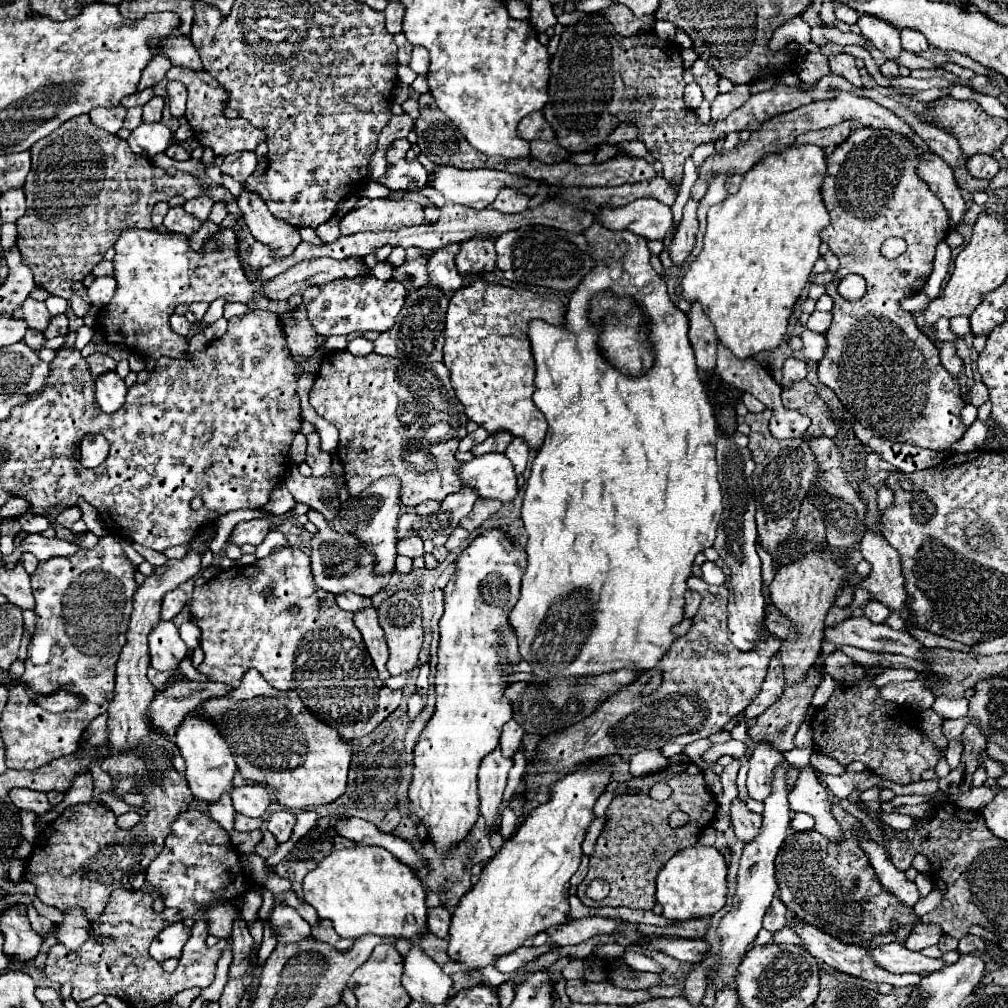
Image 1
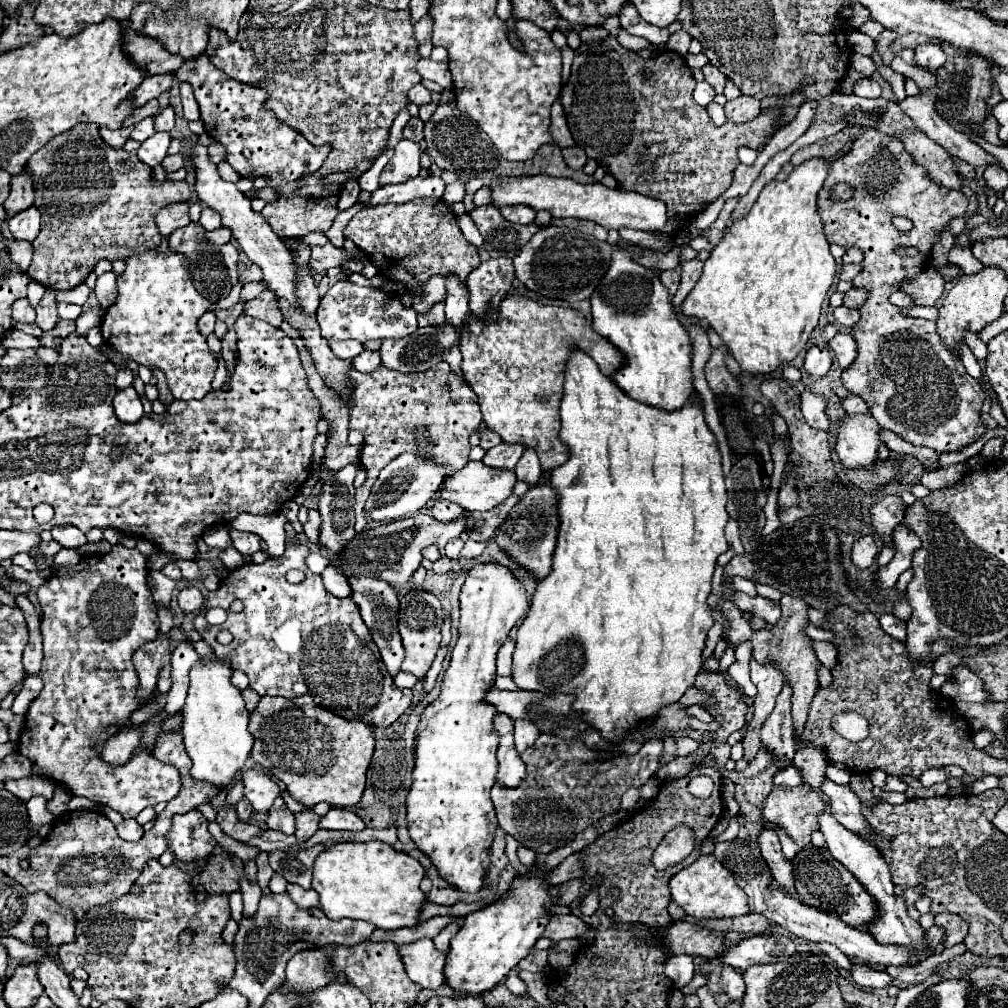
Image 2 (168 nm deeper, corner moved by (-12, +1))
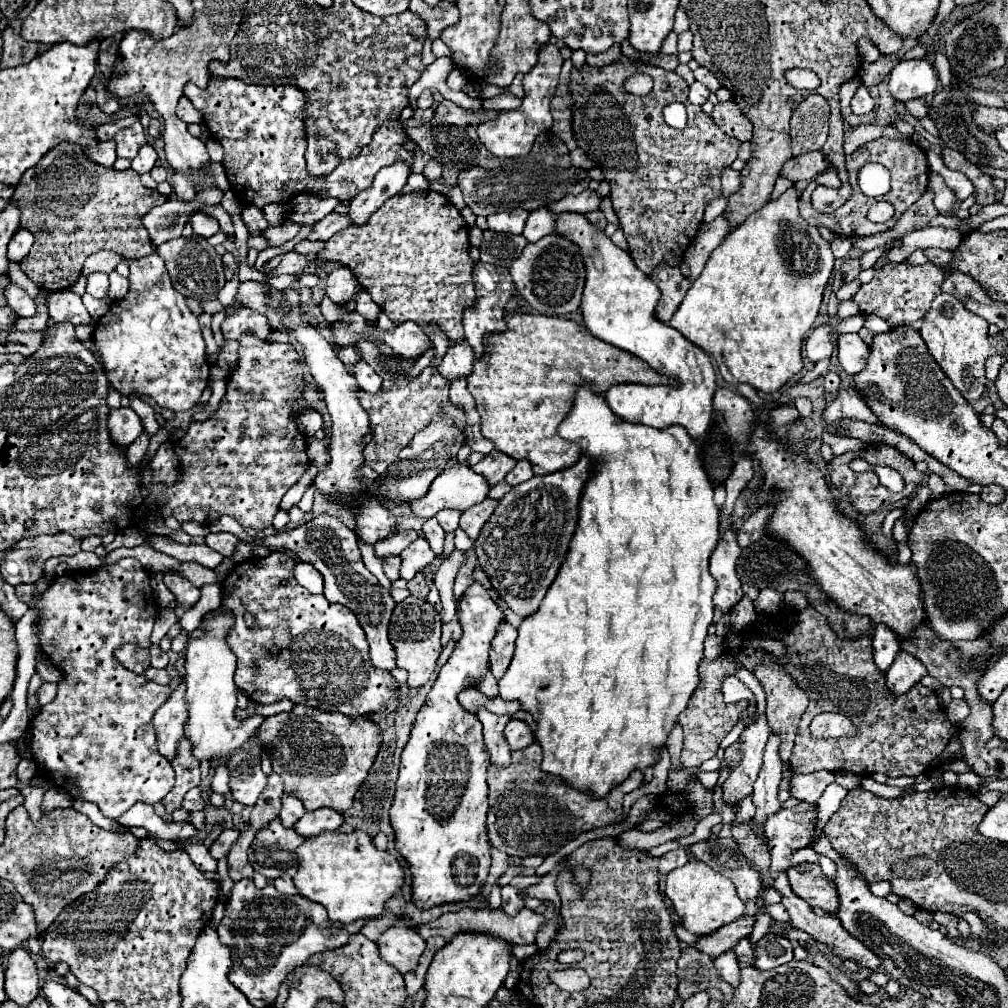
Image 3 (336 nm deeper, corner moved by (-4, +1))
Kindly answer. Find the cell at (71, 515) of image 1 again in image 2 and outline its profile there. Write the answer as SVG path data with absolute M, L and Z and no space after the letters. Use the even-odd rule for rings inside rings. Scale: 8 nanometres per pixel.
M54 526L54 528L52 528L52 536L54 536L54 540L58 540L64 548L78 548L78 546L86 544L84 534L82 534L76 526Z

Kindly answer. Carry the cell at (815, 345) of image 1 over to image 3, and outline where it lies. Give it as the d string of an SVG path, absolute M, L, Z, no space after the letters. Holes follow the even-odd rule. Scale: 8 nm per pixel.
M842 334L838 338L838 360L848 374L858 374L866 368L870 346L860 334Z

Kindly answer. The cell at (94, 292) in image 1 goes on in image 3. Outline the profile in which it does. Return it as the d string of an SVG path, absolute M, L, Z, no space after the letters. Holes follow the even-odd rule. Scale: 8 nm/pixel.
M102 272L90 274L86 292L92 294L94 298L106 298L108 296L108 274L102 274Z

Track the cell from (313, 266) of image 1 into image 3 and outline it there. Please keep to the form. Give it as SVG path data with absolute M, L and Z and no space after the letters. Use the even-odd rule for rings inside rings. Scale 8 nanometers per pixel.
M240 308L234 314L226 316L226 320L220 326L224 338L228 340L236 340L242 334L256 334L258 338L268 338L272 334L272 328L268 326L268 320L250 308Z

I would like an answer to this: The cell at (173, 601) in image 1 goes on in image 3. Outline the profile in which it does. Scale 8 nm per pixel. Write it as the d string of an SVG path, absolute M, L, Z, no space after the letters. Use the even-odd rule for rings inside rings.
M164 572L164 584L170 588L170 592L176 596L178 604L194 606L200 598L200 590L192 586L184 576L174 574L174 572Z

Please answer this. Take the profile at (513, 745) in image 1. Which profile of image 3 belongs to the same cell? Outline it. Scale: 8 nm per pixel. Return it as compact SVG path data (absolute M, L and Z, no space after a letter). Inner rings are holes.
M510 720L504 734L506 734L506 740L510 744L510 750L528 748L534 742L534 734L532 734L530 726L522 720Z

